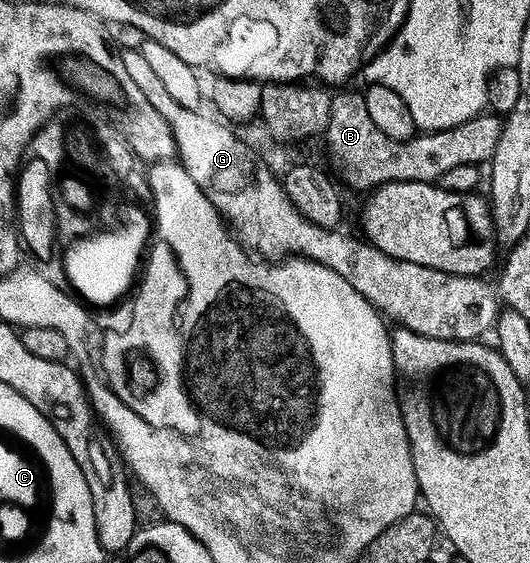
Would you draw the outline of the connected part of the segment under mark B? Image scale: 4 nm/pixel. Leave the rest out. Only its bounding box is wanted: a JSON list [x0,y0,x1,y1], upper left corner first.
[324,93,503,192]

